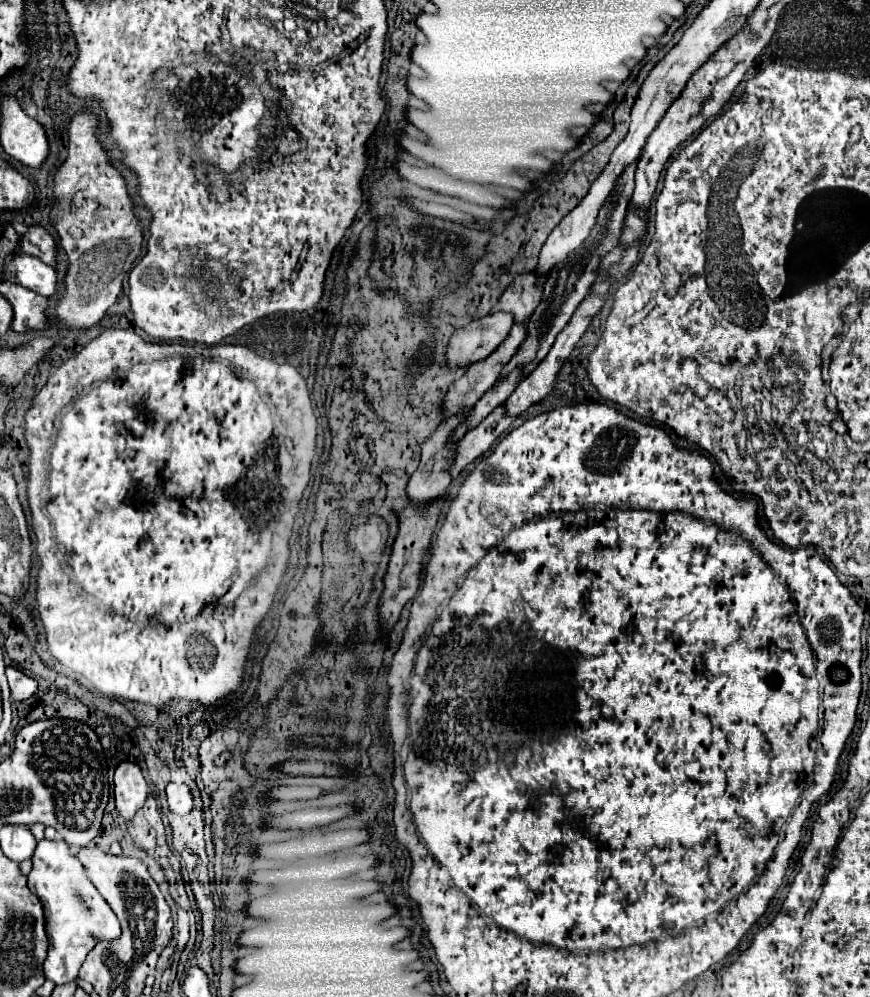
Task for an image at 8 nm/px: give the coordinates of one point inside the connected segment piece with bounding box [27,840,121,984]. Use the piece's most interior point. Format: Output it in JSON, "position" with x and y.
{"position":[76,917]}

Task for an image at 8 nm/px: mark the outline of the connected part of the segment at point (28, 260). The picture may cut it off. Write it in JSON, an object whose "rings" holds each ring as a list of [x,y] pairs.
{"rings":[[[15,254],[11,262],[15,264],[15,276],[21,282],[21,286],[45,298],[57,292],[57,272],[51,266],[43,264],[35,256],[23,256],[23,254]]]}

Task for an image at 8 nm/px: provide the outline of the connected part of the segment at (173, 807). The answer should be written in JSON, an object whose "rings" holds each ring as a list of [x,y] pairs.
{"rings":[[[167,784],[167,800],[169,800],[169,810],[175,814],[187,814],[193,808],[193,796],[189,792],[187,784]]]}

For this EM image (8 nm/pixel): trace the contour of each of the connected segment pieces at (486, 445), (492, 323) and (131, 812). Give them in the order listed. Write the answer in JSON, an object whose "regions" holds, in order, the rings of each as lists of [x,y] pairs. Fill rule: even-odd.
{"regions":[[[[505,404],[495,408],[479,426],[475,426],[461,442],[457,448],[457,458],[453,464],[453,478],[457,478],[471,462],[481,458],[487,450],[491,450],[493,442],[503,436],[515,422],[515,416],[509,416],[505,412]]],[[[493,312],[465,328],[459,328],[449,340],[447,362],[451,366],[469,366],[487,358],[507,338],[513,322],[513,314]]],[[[119,762],[115,768],[115,802],[123,818],[133,818],[147,800],[147,782],[135,762]]]]}

